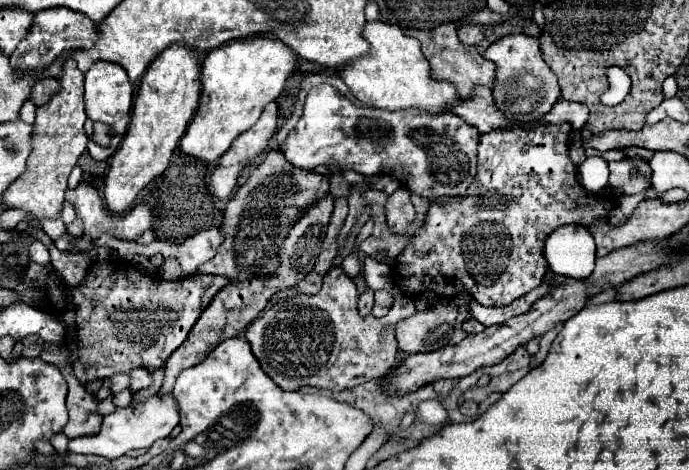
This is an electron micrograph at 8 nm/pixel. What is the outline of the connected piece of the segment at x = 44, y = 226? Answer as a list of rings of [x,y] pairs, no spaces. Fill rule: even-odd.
[[[36,219],[36,223],[40,225],[40,229],[52,239],[56,241],[60,235],[66,233],[66,225],[64,221],[52,221],[52,219]]]

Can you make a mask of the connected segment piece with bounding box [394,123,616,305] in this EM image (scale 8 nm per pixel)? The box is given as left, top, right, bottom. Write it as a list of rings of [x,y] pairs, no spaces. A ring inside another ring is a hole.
[[[536,125],[534,129],[494,129],[492,133],[484,133],[480,135],[480,145],[478,145],[478,173],[474,177],[474,185],[468,187],[468,191],[462,195],[462,197],[440,197],[440,201],[432,201],[430,207],[428,207],[428,213],[426,213],[426,219],[422,223],[420,229],[414,231],[414,235],[410,237],[406,249],[398,255],[398,265],[396,265],[396,285],[402,289],[402,293],[406,297],[414,297],[414,295],[420,295],[422,291],[434,291],[436,295],[444,297],[444,299],[450,299],[450,297],[456,297],[458,293],[466,291],[472,295],[472,299],[476,299],[480,305],[510,305],[514,299],[522,297],[524,293],[532,291],[534,287],[538,287],[544,277],[546,277],[546,271],[548,271],[548,265],[546,265],[546,259],[542,255],[542,247],[544,247],[544,241],[546,237],[552,233],[552,229],[560,227],[560,225],[568,225],[568,223],[580,223],[580,225],[592,225],[594,221],[600,221],[600,219],[608,219],[610,211],[616,207],[614,203],[614,191],[604,191],[604,193],[590,193],[578,183],[576,179],[576,165],[572,163],[570,155],[568,155],[568,149],[570,149],[570,135],[572,135],[572,127],[570,125]]]

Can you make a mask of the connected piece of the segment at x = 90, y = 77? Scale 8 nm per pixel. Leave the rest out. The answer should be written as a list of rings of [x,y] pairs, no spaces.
[[[96,61],[88,73],[86,73],[86,93],[84,93],[84,99],[86,99],[86,113],[88,113],[88,119],[92,121],[102,121],[106,125],[110,125],[114,129],[114,135],[112,135],[112,143],[110,147],[100,147],[96,143],[88,143],[88,153],[92,159],[96,161],[104,161],[108,157],[112,157],[116,153],[116,149],[120,147],[122,139],[124,139],[124,133],[126,133],[126,121],[130,117],[130,107],[132,107],[132,83],[126,75],[126,71],[116,65],[116,63],[110,63],[110,61]]]

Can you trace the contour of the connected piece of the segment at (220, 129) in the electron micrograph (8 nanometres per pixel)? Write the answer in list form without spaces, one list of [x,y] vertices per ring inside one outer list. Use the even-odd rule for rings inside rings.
[[[256,35],[254,39],[238,39],[210,51],[202,65],[200,103],[180,141],[180,151],[208,163],[222,157],[232,141],[256,123],[264,105],[282,93],[294,69],[296,53],[282,41],[262,35]]]

